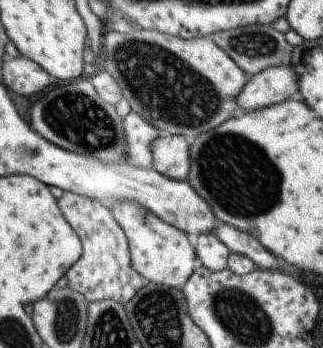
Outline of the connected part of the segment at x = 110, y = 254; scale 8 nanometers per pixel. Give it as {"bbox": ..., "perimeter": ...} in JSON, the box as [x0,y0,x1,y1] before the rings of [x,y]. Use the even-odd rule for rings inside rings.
{"bbox":[56,193,148,304],"perimeter":[[[71,193],[62,194],[56,202],[60,206],[62,216],[76,232],[82,244],[80,258],[62,276],[67,281],[66,288],[82,294],[82,298],[86,298],[89,302],[105,299],[111,299],[119,304],[129,302],[130,298],[133,298],[134,294],[148,282],[131,267],[126,238],[111,217],[110,210],[99,201],[94,202],[90,198]]]}

